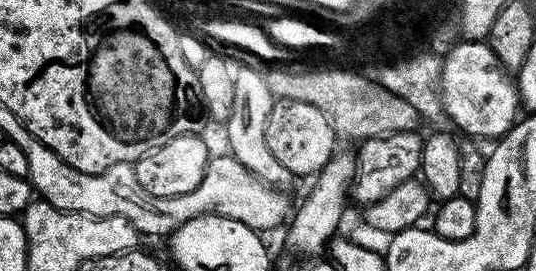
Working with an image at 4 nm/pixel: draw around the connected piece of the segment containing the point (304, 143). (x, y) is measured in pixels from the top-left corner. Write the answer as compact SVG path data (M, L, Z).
M276 101L272 111L269 112L265 141L273 151L273 156L277 156L277 160L283 167L289 168L292 176L318 175L337 150L335 147L337 135L329 124L325 112L321 112L321 108L313 108L313 104L300 102Z

